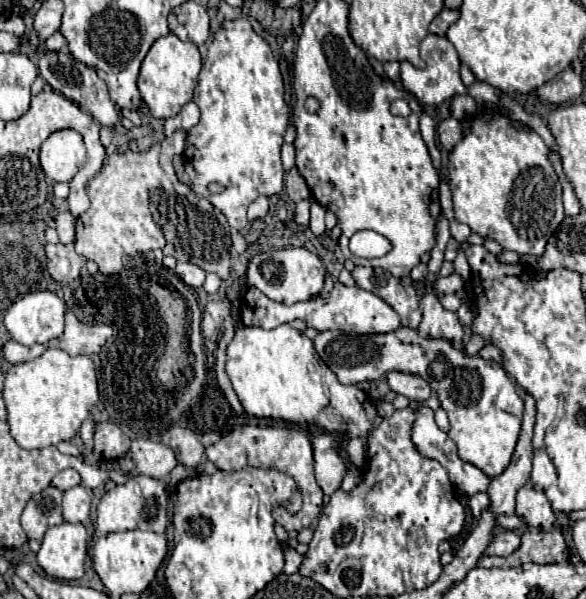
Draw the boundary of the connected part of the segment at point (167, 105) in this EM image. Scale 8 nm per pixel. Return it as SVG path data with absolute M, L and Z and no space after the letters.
M175 34L157 38L141 64L137 80L141 98L147 104L149 112L155 118L175 116L193 98L199 72L201 72L201 54L193 42L183 42Z

